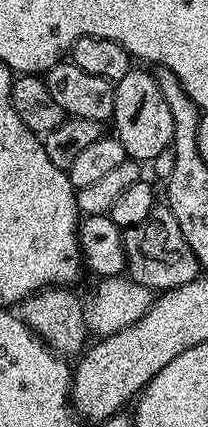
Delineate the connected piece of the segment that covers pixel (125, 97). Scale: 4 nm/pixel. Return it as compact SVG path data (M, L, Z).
M133 67L126 78L115 81L114 114L110 121L114 126L114 135L122 142L125 157L137 162L156 160L172 147L178 133L174 130L174 117L170 114L170 106L166 106L166 98L162 98L162 90L158 90L158 82L151 71L143 72L143 67Z

